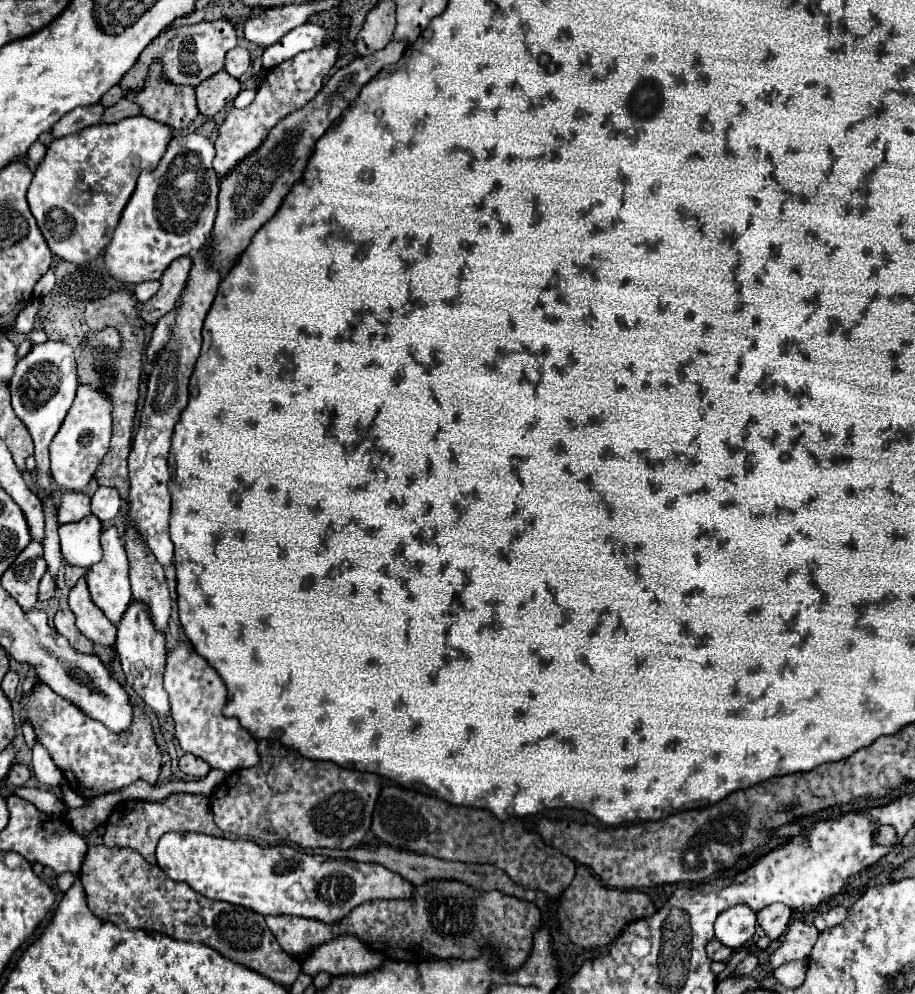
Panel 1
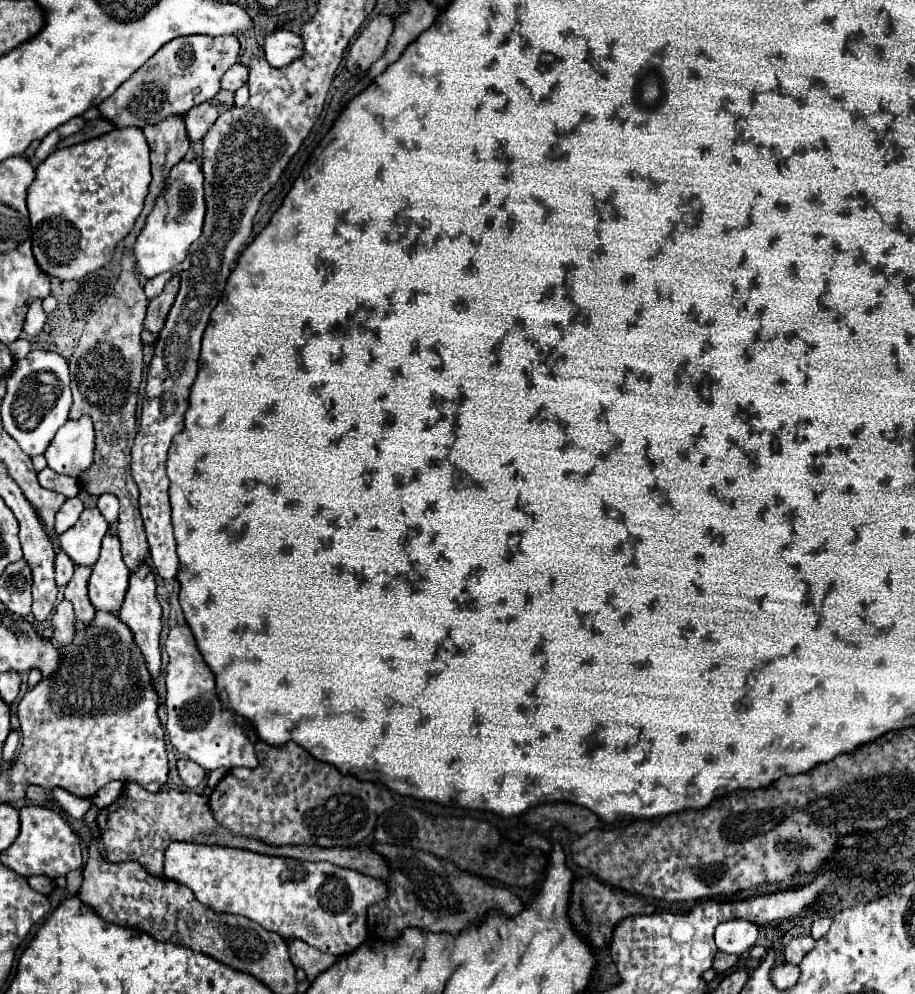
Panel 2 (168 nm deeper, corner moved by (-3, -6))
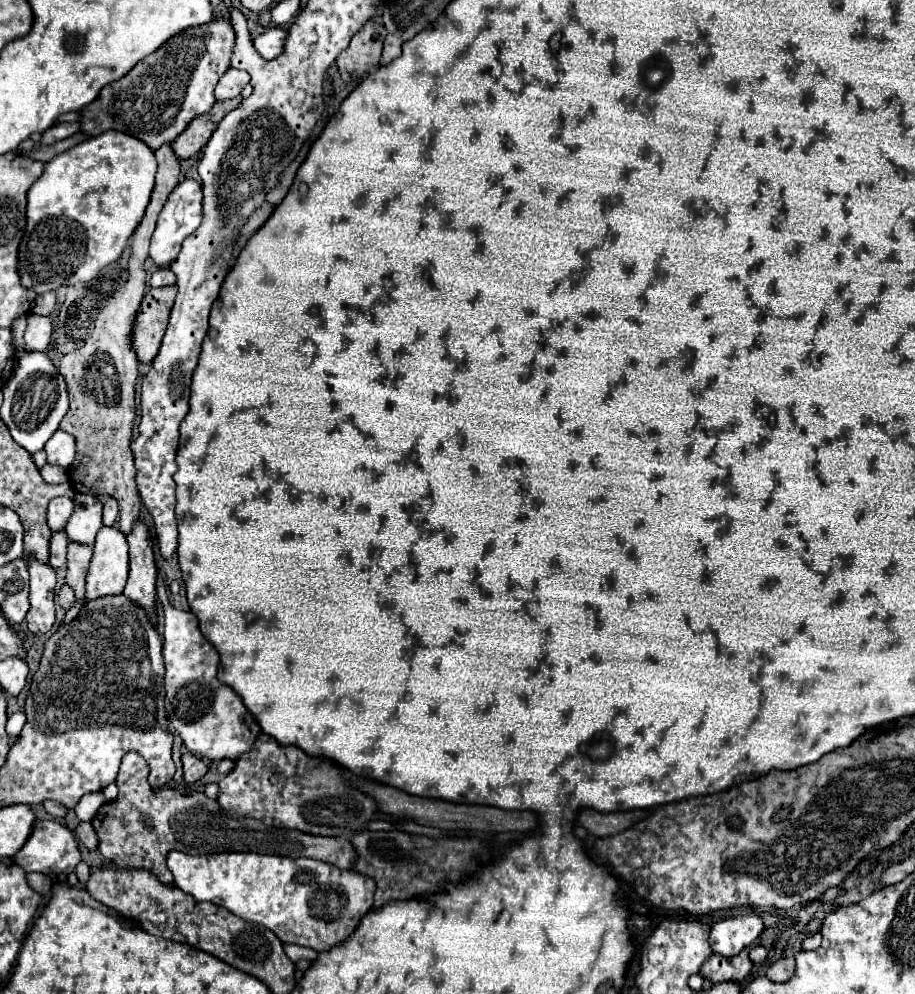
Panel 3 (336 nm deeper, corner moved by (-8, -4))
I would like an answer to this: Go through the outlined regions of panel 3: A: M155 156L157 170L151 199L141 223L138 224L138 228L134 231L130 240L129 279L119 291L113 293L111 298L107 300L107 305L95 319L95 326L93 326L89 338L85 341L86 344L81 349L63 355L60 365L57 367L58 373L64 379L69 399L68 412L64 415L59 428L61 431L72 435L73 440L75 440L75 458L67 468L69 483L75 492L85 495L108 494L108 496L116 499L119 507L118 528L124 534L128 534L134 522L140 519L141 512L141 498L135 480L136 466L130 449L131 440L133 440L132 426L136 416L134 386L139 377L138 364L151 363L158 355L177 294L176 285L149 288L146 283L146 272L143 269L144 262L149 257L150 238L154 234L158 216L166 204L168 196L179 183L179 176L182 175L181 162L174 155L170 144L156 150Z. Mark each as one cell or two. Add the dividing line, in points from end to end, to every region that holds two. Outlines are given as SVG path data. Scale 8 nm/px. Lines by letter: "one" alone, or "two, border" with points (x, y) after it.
A: two, border (148, 287), (136, 307), (130, 333), (131, 349), (138, 363)

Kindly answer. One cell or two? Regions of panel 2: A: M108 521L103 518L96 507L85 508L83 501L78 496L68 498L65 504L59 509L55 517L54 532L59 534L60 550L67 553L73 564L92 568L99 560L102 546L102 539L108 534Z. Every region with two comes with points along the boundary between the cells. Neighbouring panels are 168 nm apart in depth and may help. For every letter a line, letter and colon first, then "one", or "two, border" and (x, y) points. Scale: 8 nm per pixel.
A: two, border (85, 508), (76, 521), (59, 534)

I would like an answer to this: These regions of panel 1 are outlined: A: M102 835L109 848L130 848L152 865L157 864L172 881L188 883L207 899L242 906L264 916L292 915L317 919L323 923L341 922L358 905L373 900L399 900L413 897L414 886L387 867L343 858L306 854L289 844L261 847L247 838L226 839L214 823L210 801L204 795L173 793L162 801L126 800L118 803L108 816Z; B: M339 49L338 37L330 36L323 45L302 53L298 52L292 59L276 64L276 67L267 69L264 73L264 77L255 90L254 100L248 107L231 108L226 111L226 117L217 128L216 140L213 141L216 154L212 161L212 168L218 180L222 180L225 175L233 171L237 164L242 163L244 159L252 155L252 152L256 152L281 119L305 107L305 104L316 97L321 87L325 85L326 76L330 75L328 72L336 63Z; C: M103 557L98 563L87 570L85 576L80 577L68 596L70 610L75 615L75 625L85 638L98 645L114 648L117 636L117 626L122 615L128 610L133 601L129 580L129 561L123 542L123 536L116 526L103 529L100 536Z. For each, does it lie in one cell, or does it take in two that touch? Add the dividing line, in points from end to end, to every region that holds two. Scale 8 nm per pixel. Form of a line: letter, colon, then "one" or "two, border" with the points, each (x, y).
A: two, border (221, 836), (195, 831), (168, 831), (156, 843), (154, 855), (157, 863)
B: one
C: two, border (85, 576), (91, 600), (115, 625)

